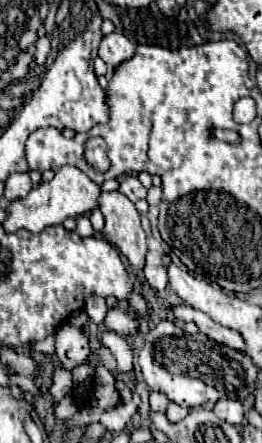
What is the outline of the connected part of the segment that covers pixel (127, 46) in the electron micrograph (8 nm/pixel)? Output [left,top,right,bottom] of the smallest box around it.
[100,34,136,70]

